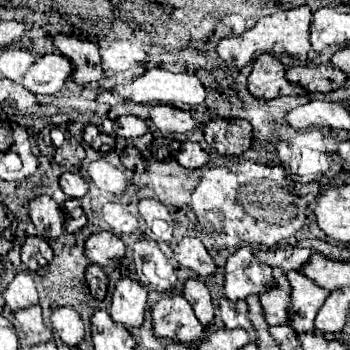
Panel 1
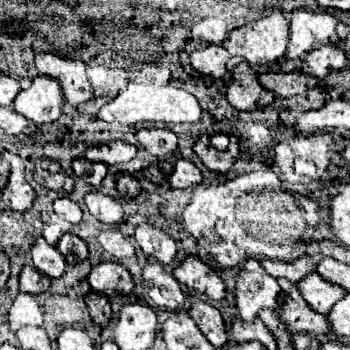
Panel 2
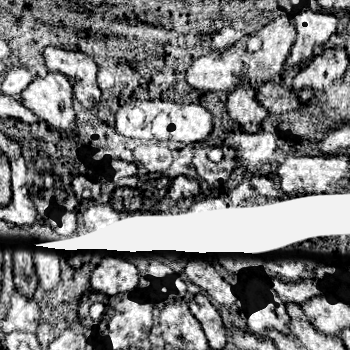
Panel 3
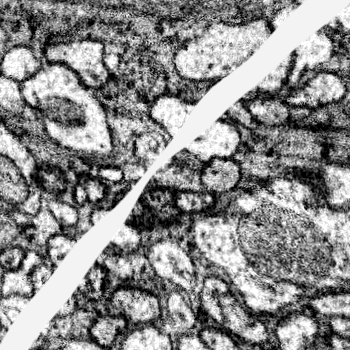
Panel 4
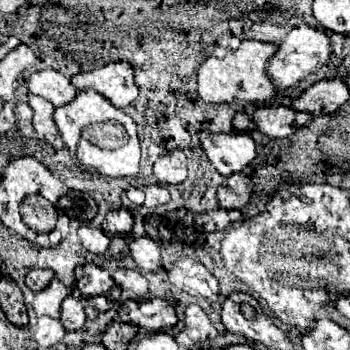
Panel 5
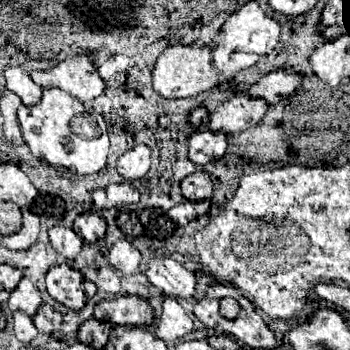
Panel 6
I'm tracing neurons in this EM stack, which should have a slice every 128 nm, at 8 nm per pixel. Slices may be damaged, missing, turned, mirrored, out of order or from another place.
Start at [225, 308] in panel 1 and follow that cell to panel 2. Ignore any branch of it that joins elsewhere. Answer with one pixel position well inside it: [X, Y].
[255, 331]

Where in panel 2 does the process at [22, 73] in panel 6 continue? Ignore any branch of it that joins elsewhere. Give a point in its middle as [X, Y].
[2, 92]

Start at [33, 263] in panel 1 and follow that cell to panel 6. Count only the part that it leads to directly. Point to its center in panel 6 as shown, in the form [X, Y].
[7, 278]

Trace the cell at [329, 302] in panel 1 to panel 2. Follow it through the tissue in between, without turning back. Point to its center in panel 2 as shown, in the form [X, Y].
[345, 318]

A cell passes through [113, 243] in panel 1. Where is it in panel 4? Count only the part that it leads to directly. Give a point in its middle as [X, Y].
[135, 305]

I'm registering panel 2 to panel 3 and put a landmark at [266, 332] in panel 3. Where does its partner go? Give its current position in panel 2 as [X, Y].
[276, 323]

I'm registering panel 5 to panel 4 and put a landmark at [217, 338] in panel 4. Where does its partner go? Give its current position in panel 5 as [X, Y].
[234, 348]

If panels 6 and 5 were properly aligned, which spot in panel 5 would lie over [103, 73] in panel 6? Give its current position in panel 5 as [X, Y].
[142, 80]

